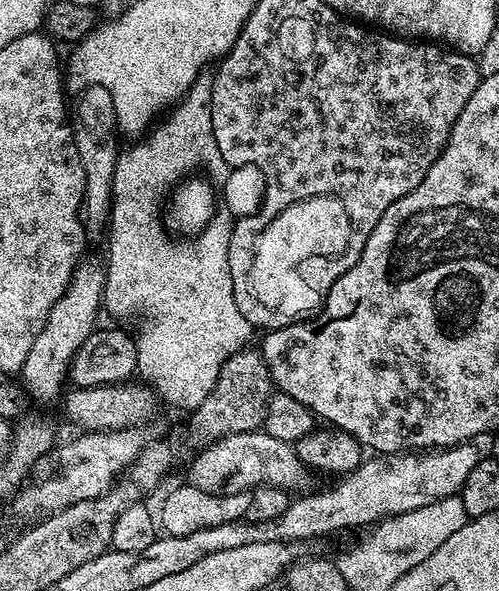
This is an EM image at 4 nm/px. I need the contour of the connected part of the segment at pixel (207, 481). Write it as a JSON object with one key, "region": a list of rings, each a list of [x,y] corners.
{"region":[[[256,431],[238,433],[222,437],[220,441],[212,441],[210,445],[200,448],[200,452],[191,461],[191,470],[186,480],[201,491],[209,491],[213,495],[233,495],[254,491],[260,486],[288,491],[306,490],[309,470],[295,454],[294,444],[290,441],[273,439],[273,435]]]}

